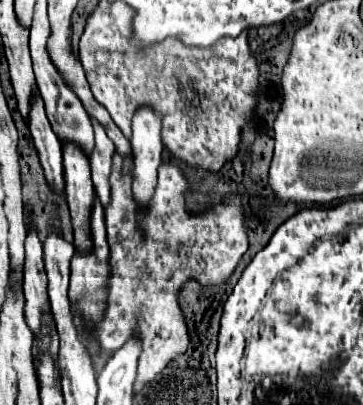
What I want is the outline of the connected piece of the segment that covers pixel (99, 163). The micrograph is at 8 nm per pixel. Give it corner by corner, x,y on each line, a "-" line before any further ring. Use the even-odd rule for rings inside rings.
96,125
96,145
94,145
94,151
90,153
90,167
92,167
94,189
96,189
96,195
102,203
102,207
106,207
110,203
108,177
110,177
110,171
112,171
112,155
114,155
112,141
104,133
104,129
100,129

